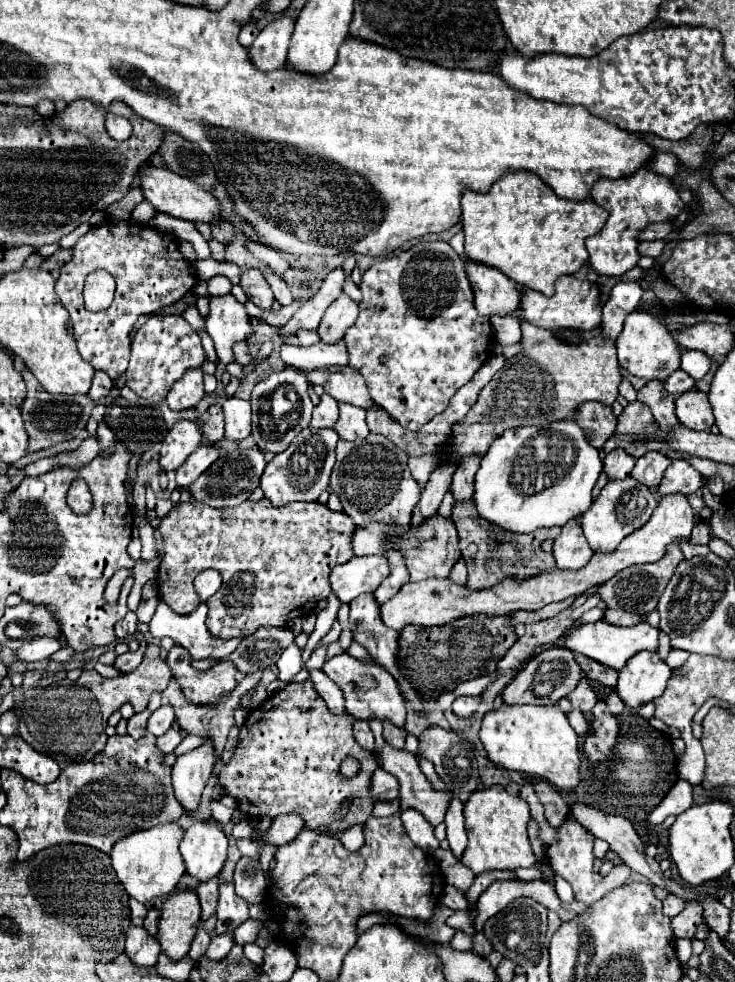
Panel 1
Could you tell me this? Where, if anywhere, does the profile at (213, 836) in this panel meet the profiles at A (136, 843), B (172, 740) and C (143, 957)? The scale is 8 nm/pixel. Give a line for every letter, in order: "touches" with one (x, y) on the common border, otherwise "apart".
A: touches (180, 852)
B: apart
C: apart

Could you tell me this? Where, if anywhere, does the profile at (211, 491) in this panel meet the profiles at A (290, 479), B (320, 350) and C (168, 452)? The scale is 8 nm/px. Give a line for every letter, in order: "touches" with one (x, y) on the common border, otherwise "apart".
A: touches (261, 474)
B: apart
C: apart

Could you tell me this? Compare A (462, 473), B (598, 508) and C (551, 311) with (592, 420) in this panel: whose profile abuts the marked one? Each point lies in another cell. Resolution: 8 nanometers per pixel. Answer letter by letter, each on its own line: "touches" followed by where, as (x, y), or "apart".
A: apart
B: apart
C: apart

